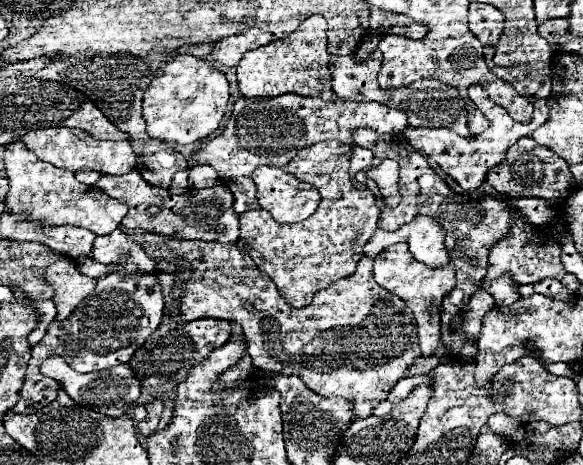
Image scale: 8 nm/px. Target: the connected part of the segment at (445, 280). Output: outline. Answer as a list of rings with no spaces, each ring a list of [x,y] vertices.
[[[396,243],[388,249],[384,249],[382,253],[376,255],[374,259],[374,279],[380,287],[384,287],[386,291],[398,295],[414,313],[416,319],[416,327],[418,327],[418,337],[420,337],[420,349],[422,355],[432,355],[434,349],[440,343],[440,305],[444,295],[448,295],[452,291],[452,287],[456,285],[456,269],[452,267],[452,263],[448,263],[448,267],[440,267],[440,269],[428,269],[424,263],[418,263],[412,253],[408,251],[406,243]]]

